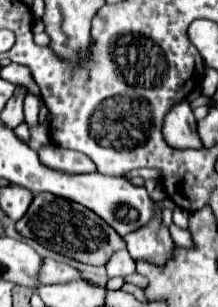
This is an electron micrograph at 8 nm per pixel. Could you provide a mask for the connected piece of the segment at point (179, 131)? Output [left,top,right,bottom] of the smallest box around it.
[162,99,202,149]

